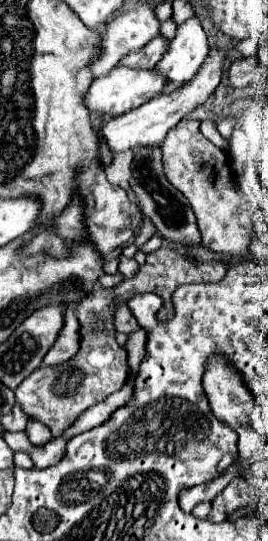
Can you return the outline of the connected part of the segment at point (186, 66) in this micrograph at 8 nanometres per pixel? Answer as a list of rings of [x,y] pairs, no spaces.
[[[190,17],[188,21],[184,21],[178,31],[176,37],[172,39],[168,53],[162,57],[162,61],[156,65],[156,69],[168,77],[168,89],[176,89],[182,83],[190,81],[200,63],[204,61],[204,57],[208,55],[210,47],[208,47],[208,35],[202,29],[200,17]]]

